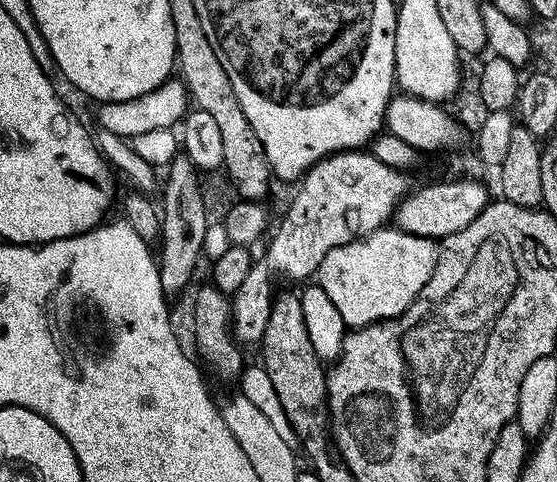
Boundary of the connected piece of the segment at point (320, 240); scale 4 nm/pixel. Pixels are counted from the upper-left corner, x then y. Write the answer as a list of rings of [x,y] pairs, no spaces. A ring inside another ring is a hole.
[[[344,150],[337,154],[329,154],[326,158],[322,158],[321,161],[318,162],[317,165],[311,167],[310,170],[307,171],[306,174],[303,175],[301,181],[298,183],[299,191],[295,194],[295,199],[292,200],[291,203],[287,206],[287,211],[283,214],[283,219],[279,222],[279,227],[274,230],[270,235],[271,243],[267,246],[267,255],[264,256],[263,259],[256,261],[254,265],[252,265],[251,271],[249,272],[249,276],[245,276],[245,280],[241,280],[241,288],[237,288],[237,292],[233,295],[230,295],[230,303],[231,303],[231,323],[230,330],[231,335],[238,343],[240,347],[247,348],[247,346],[251,346],[254,344],[262,343],[263,337],[265,336],[265,328],[269,324],[269,312],[271,311],[271,304],[275,301],[275,296],[277,293],[277,287],[275,287],[275,277],[280,274],[283,278],[292,278],[293,281],[302,283],[304,280],[302,278],[307,278],[310,276],[318,275],[319,273],[319,265],[321,264],[321,260],[325,260],[325,256],[329,256],[329,252],[333,252],[333,248],[337,248],[338,246],[344,246],[345,244],[349,244],[350,242],[356,242],[358,238],[366,238],[368,234],[372,234],[374,230],[384,229],[394,219],[395,211],[398,210],[400,202],[403,201],[404,198],[407,197],[409,193],[409,185],[407,186],[407,178],[408,175],[401,170],[395,170],[392,167],[388,166],[388,164],[383,164],[381,160],[377,160],[374,158],[373,154],[370,152],[360,152],[359,150]]]

